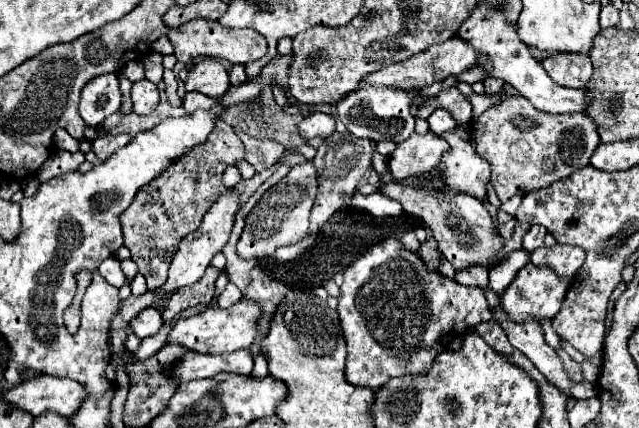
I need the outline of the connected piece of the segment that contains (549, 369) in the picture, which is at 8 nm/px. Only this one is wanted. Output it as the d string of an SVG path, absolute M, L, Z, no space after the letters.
M498 305L498 309L494 311L494 319L498 319L498 323L502 325L502 329L506 331L506 335L508 335L508 341L510 341L510 345L514 347L514 349L518 349L518 351L522 351L534 365L536 365L536 369L562 393L562 395L566 395L566 397L574 397L576 401L582 401L582 399L590 399L590 397L594 397L594 395L598 395L598 387L596 387L596 383L590 383L590 381L580 381L580 383L576 383L576 381L572 381L568 375L566 375L566 371L564 371L564 365L562 365L562 361L560 361L560 357L556 355L556 351L544 341L544 331L542 331L542 327L540 327L540 323L510 323L508 319L506 319L506 315L502 315L502 307Z

